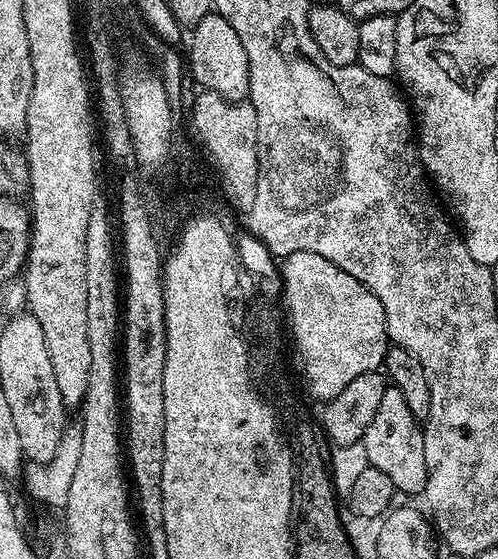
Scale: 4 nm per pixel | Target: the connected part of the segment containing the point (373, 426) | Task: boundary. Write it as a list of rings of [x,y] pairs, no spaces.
[[[392,386],[384,390],[384,398],[380,398],[380,406],[376,409],[376,418],[368,422],[366,433],[361,442],[367,450],[369,467],[380,470],[392,478],[395,489],[402,492],[425,493],[428,466],[424,462],[423,425],[408,410],[408,402],[404,402],[404,394]]]

